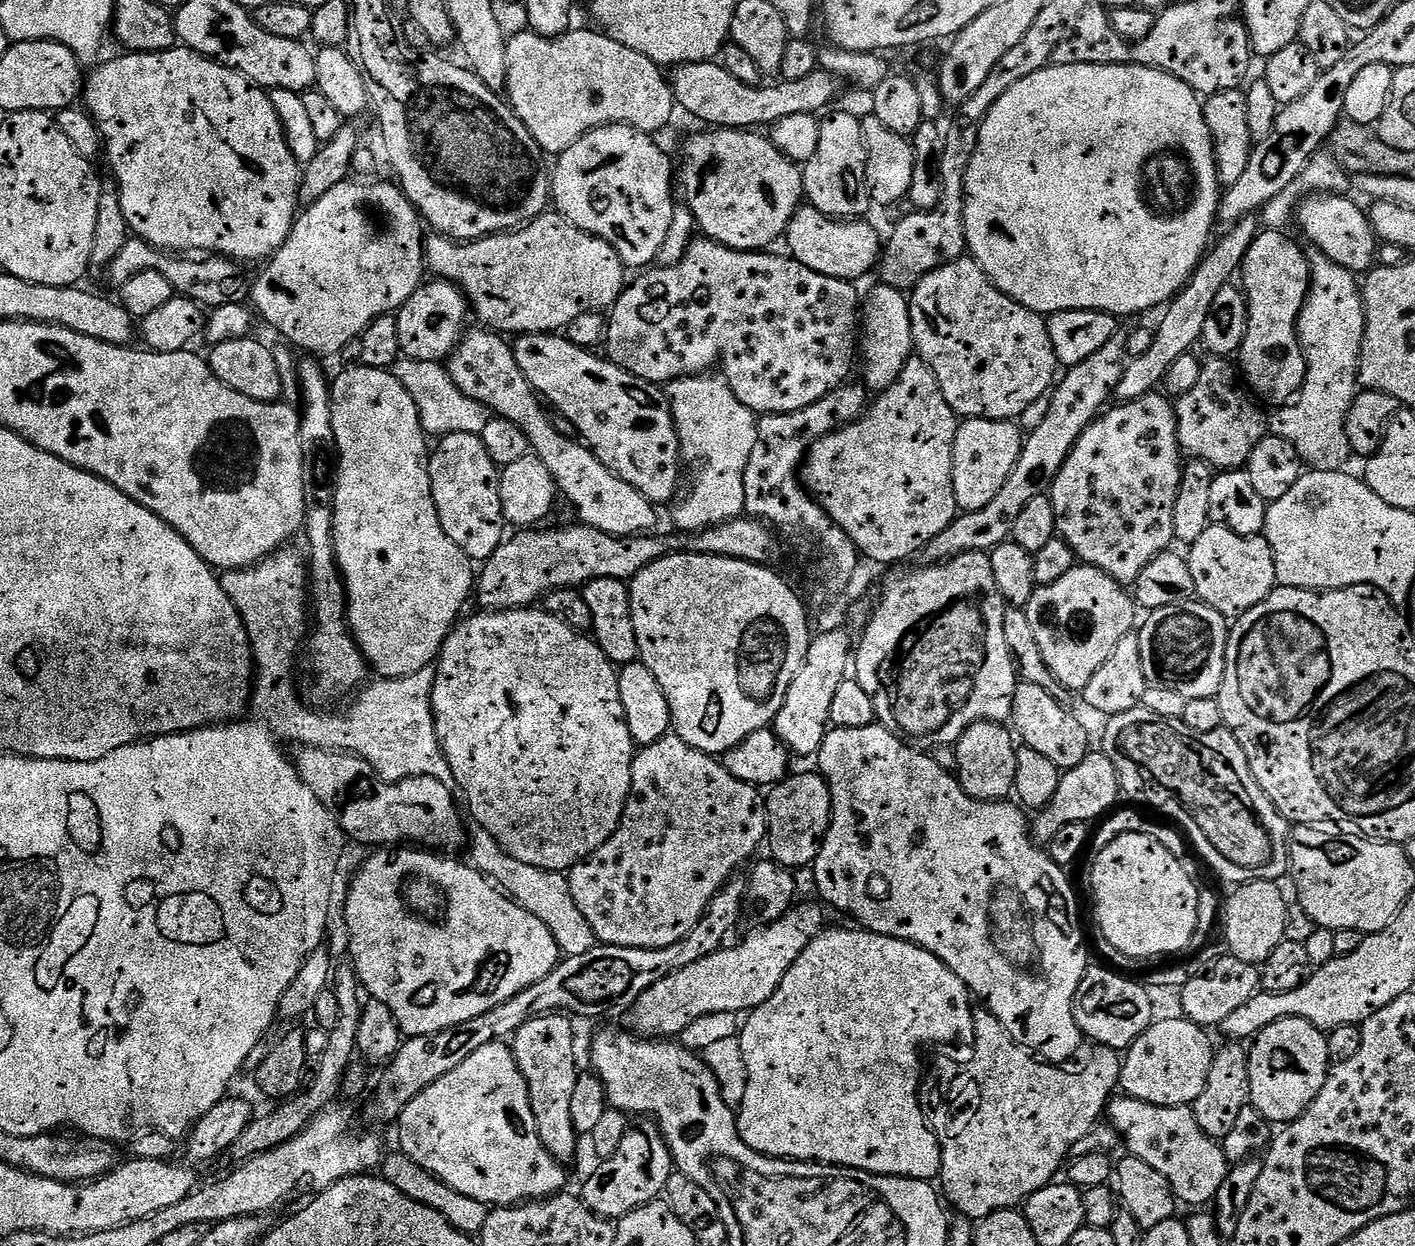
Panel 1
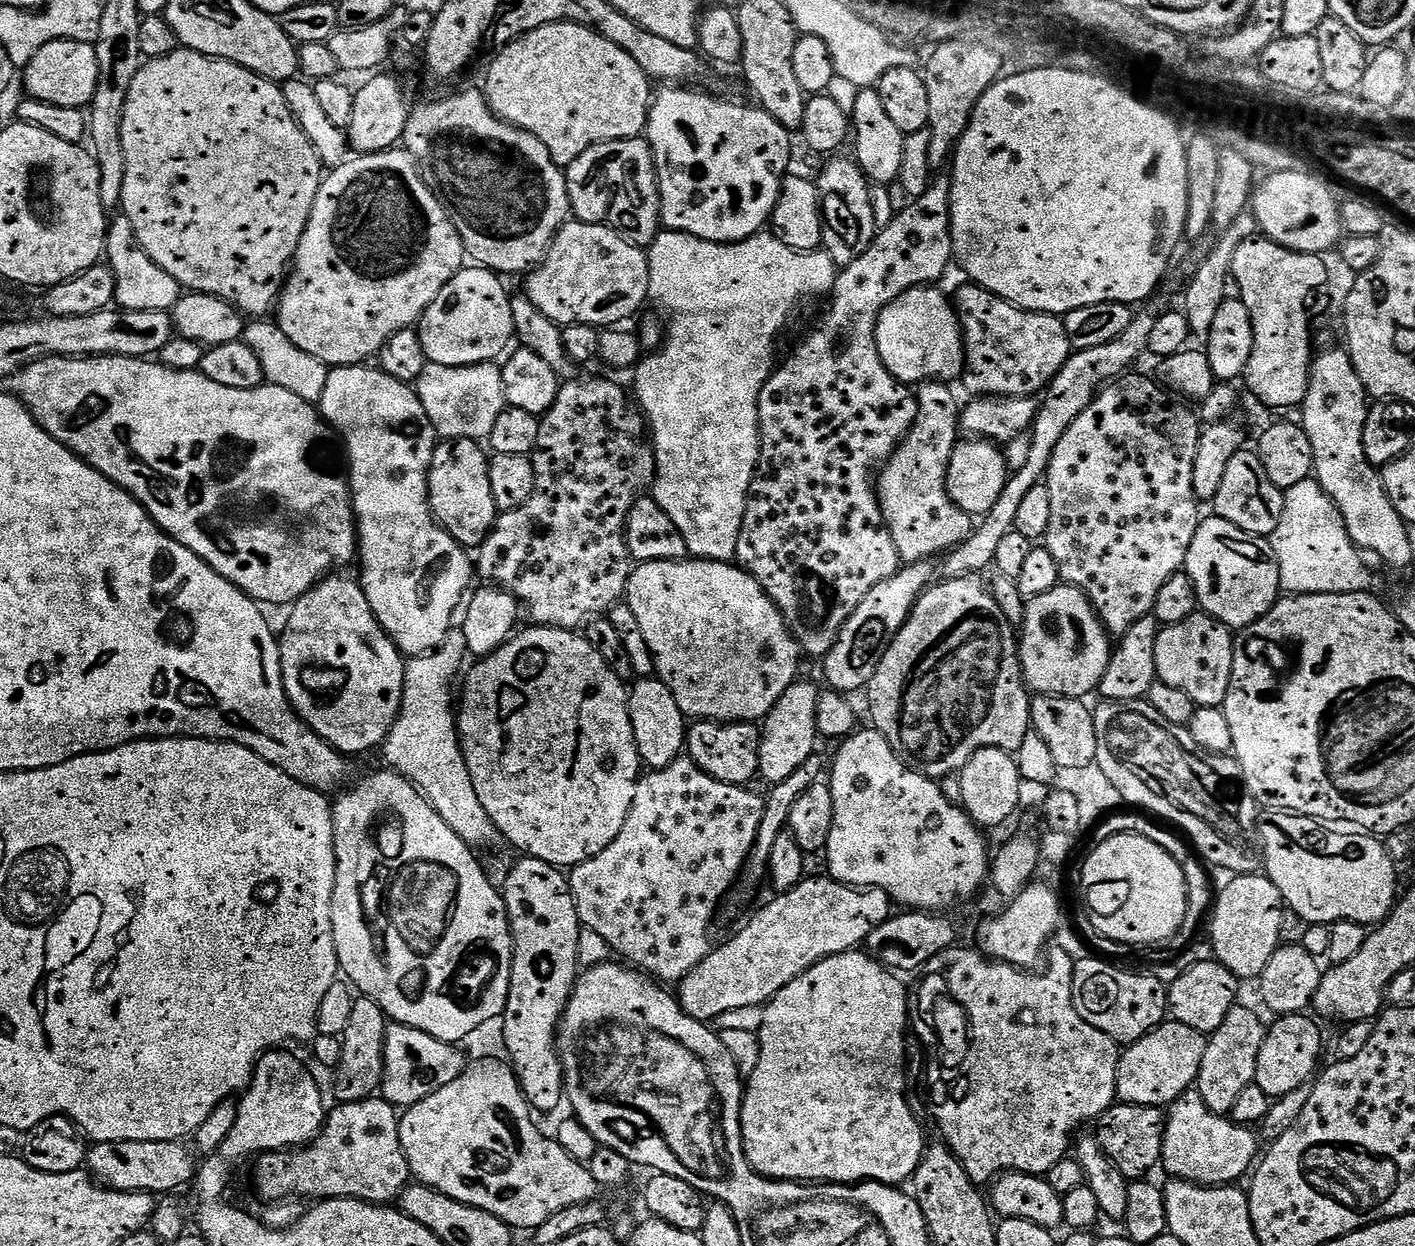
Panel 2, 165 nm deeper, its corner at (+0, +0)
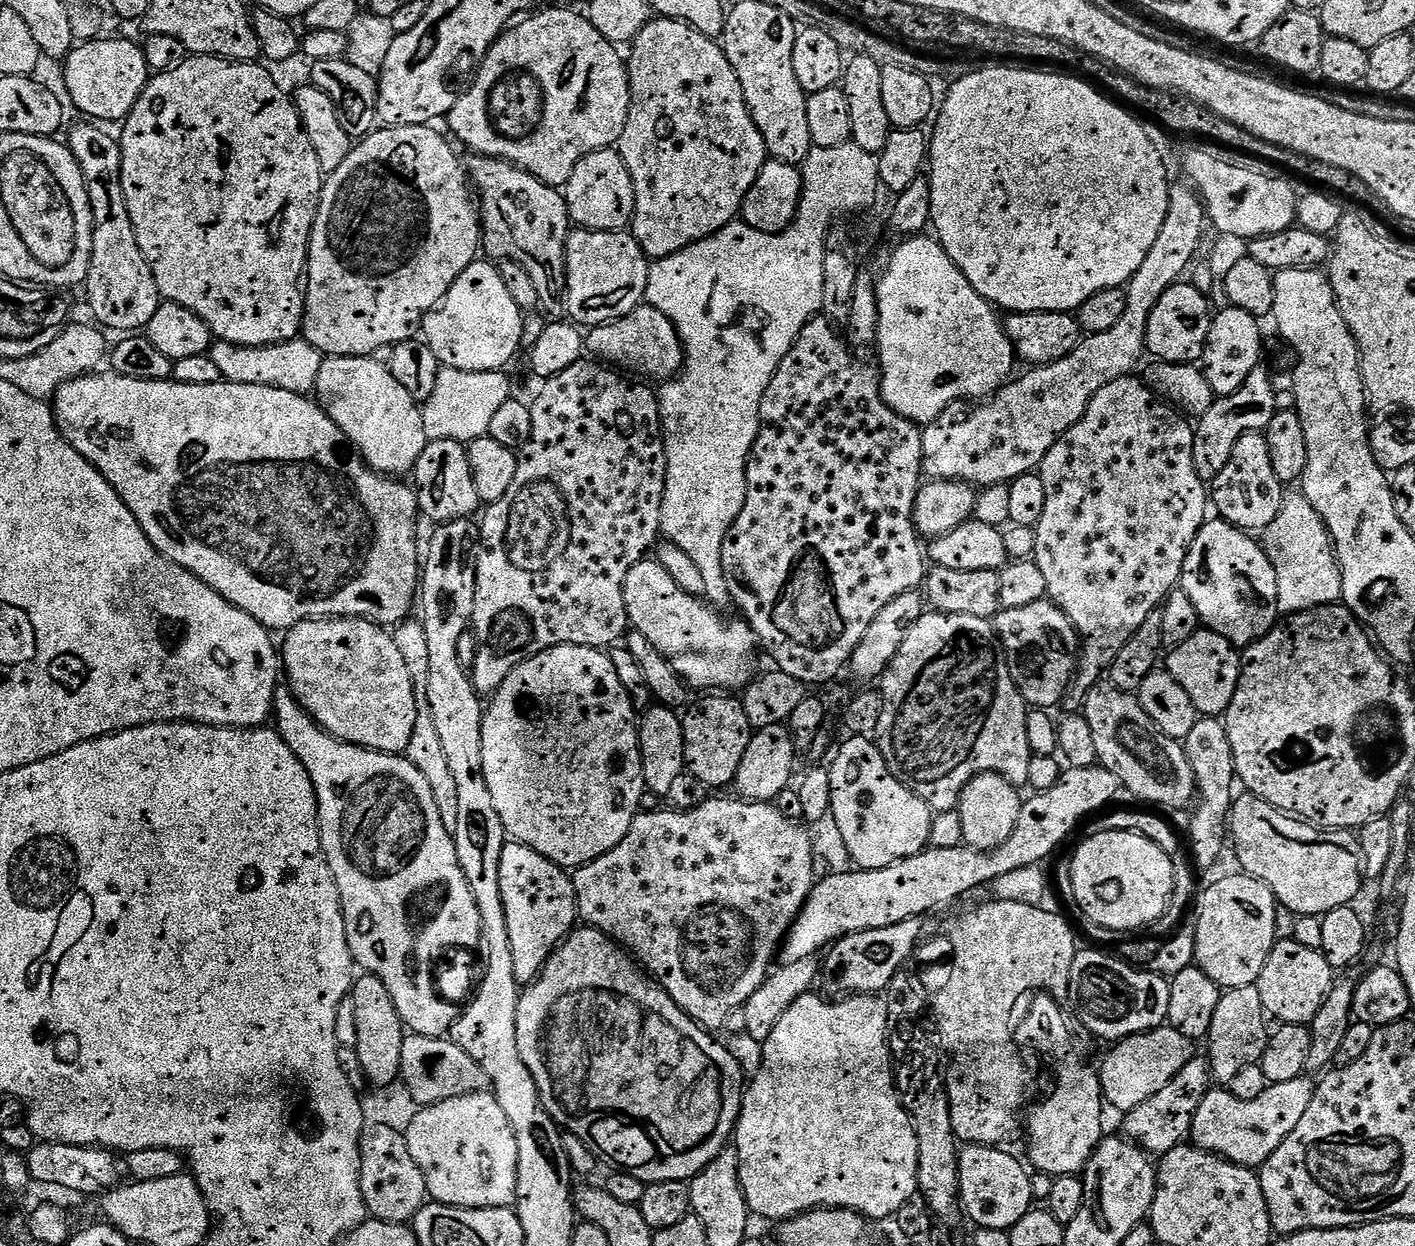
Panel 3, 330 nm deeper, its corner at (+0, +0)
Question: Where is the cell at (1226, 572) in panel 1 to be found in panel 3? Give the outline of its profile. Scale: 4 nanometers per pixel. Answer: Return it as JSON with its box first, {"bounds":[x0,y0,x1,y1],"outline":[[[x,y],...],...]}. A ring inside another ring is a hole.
{"bounds":[1179,518,1280,650],"outline":[[[1219,518],[1209,519],[1200,527],[1190,550],[1186,554],[1184,569],[1180,575],[1179,587],[1190,594],[1194,610],[1198,610],[1200,623],[1207,631],[1222,634],[1237,649],[1243,650],[1260,640],[1272,628],[1276,627],[1280,611],[1278,610],[1278,578],[1270,562],[1263,543],[1259,539],[1251,540],[1249,533],[1235,528]]]}

